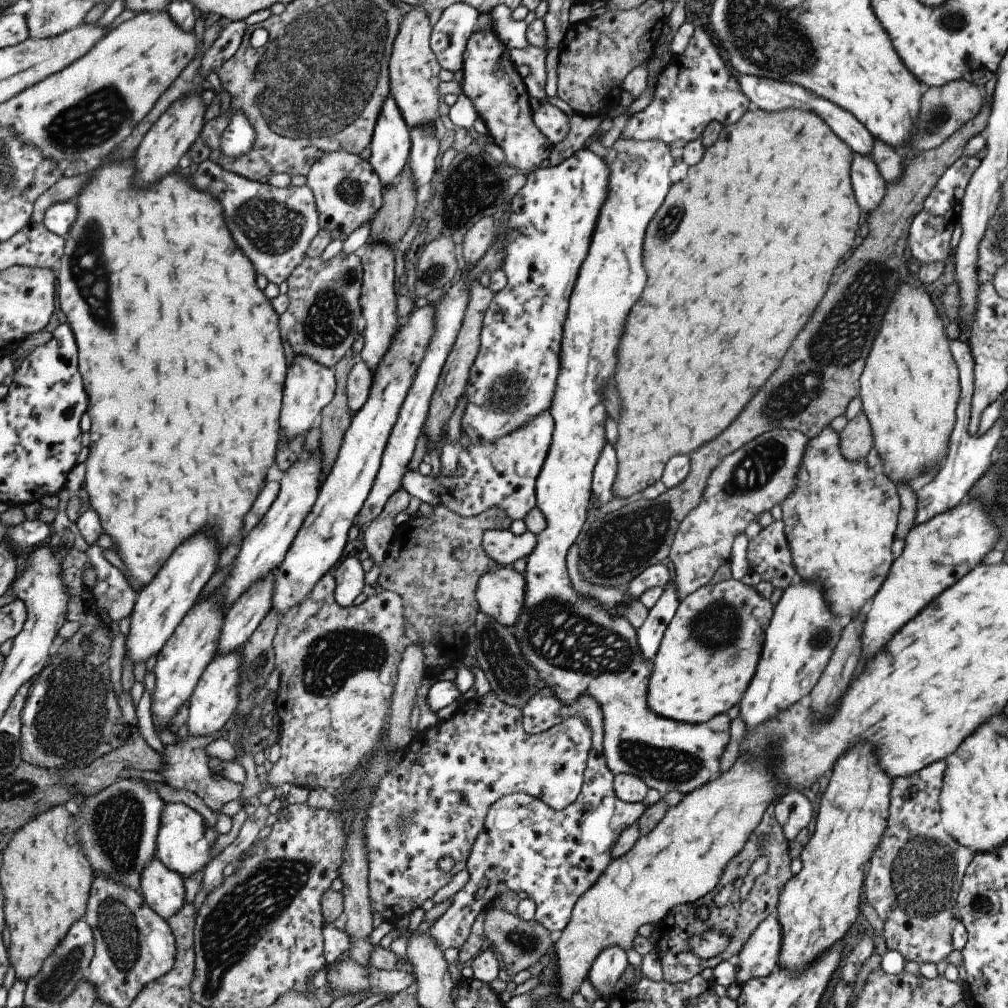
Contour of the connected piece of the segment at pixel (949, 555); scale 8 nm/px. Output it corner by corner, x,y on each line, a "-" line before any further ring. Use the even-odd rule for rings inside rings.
966,498
963,503
956,507
930,518
927,522
911,527
911,530
904,538
905,545
901,555
891,563
887,576
881,583
879,590
862,611
865,620
861,637
861,663
868,661
878,650
881,650
887,642
887,638
891,638
891,634
895,630
899,630
900,626
912,619
924,606
927,606
935,598
935,594
938,595
943,592
945,588
949,588
954,582
957,582
958,578
979,565
980,558
993,549
999,538
1000,529
992,526
980,501
969,498

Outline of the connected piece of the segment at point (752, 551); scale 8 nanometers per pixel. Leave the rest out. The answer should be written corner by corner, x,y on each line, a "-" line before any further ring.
782,519
774,520
768,526
762,528
754,538
748,540
746,561
749,572
756,572
761,580
771,582
772,586
779,588
779,590
783,590
796,579
796,572
792,565
790,550
784,535

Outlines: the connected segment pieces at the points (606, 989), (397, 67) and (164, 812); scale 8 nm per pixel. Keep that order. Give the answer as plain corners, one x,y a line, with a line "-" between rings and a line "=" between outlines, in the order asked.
619,947
604,948
597,955
586,978
595,992
594,997
599,994
600,998
607,999
606,1003
608,1003
610,996
613,995
615,982
619,980
625,966
632,960
627,955
628,953
=
413,7
398,22
398,32
392,42
388,58
388,89
395,101
405,124
409,127
439,122
437,112
437,90
440,83
437,73
440,70
437,59
431,52
429,39
432,26
427,13
421,7
=
164,802
159,817
154,856
169,870
174,870
181,876
189,876
205,866
219,852
219,848
214,844
217,842
216,837
214,828
209,827
193,809
179,802

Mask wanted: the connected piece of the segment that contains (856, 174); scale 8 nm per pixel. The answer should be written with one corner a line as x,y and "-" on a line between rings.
852,152
850,160
851,188
858,207
863,212
863,218
867,218
867,214
878,205
884,195
886,182
869,155

